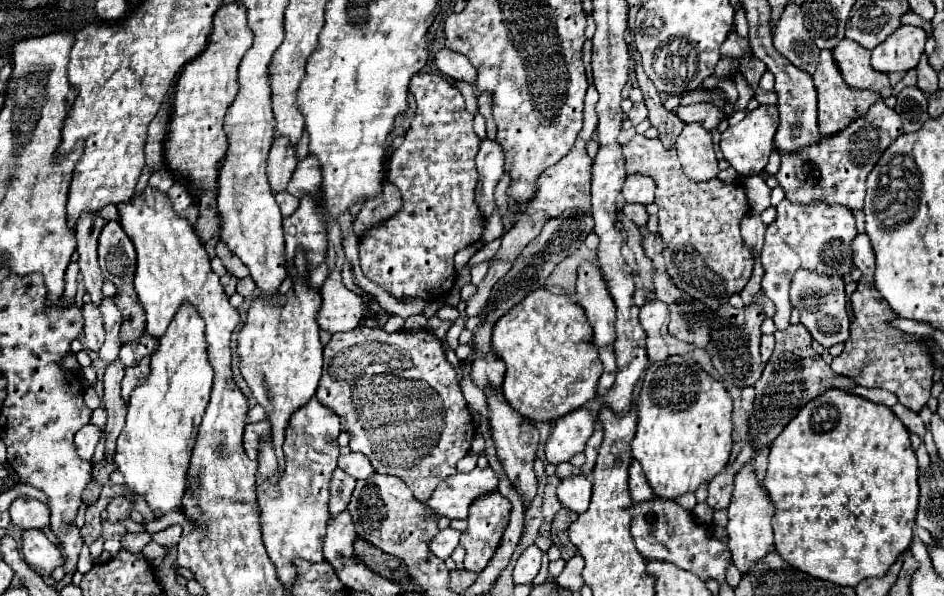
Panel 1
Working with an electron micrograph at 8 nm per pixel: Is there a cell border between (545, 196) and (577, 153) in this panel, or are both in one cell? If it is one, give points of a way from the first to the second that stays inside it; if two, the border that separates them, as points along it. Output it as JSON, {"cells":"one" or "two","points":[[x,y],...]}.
{"cells":"one","points":[[565,176]]}

